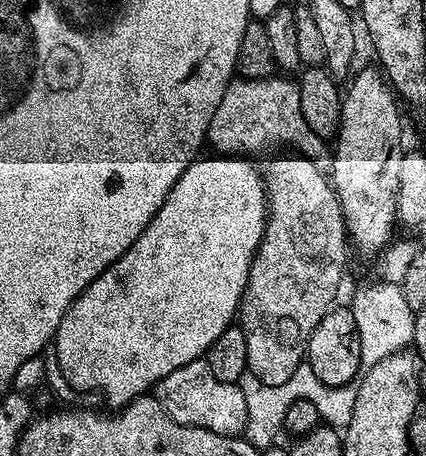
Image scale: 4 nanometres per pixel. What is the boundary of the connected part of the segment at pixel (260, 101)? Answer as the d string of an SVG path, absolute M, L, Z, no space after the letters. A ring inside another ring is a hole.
M280 75L258 79L233 78L228 83L228 87L218 103L218 108L211 115L210 125L207 126L207 144L210 147L212 145L214 147L212 149L219 154L235 155L252 153L248 151L260 149L266 146L267 143L274 145L297 145L295 148L299 154L307 158L319 158L319 154L326 147L325 140L320 138L320 135L314 133L306 124L306 119L302 116L299 86L293 80L290 82L286 79L289 78Z

